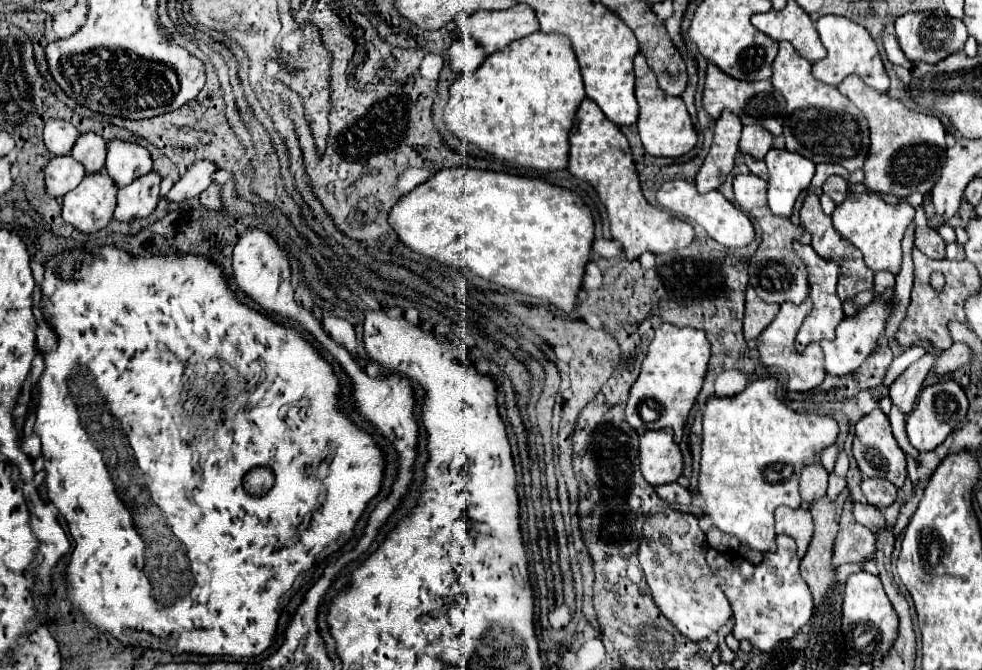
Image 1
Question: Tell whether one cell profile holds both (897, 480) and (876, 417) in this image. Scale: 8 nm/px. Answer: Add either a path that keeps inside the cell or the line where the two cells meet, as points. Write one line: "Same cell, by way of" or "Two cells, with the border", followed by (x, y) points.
Same cell, by way of (896, 480), (895, 466), (880, 443)

